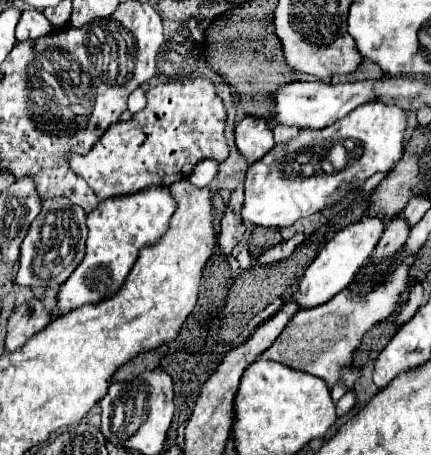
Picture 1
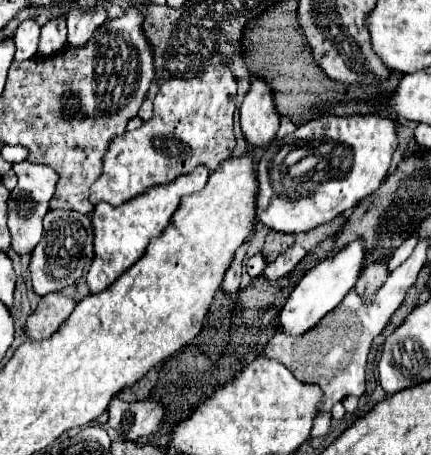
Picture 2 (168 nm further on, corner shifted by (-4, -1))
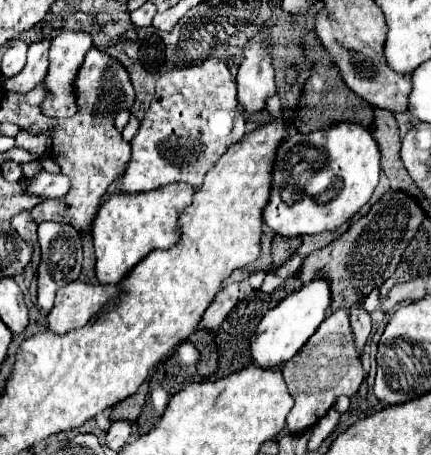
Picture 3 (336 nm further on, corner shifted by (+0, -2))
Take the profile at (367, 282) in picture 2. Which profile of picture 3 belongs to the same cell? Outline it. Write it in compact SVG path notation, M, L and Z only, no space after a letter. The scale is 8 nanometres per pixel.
M361 303L351 309L351 327L353 327L353 339L357 347L357 355L363 355L363 347L367 343L367 337L371 333L371 317L369 313L361 311Z

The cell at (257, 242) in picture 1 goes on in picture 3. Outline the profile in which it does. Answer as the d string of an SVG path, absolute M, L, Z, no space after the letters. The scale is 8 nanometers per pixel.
M275 235L273 239L273 263L275 267L279 267L283 261L287 261L287 257L291 257L301 245L301 237L293 237L293 239L287 239L287 237L281 237L281 235Z

